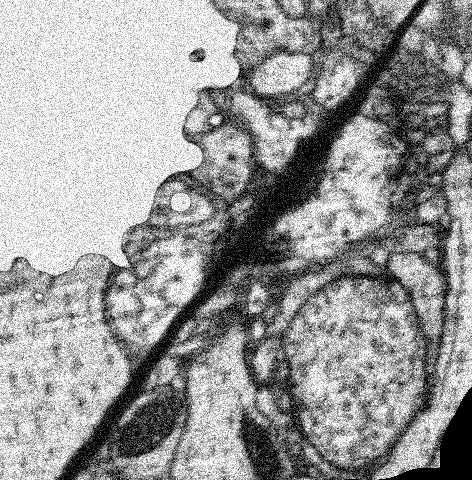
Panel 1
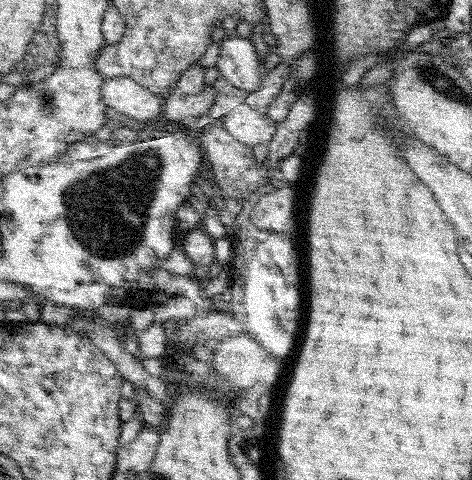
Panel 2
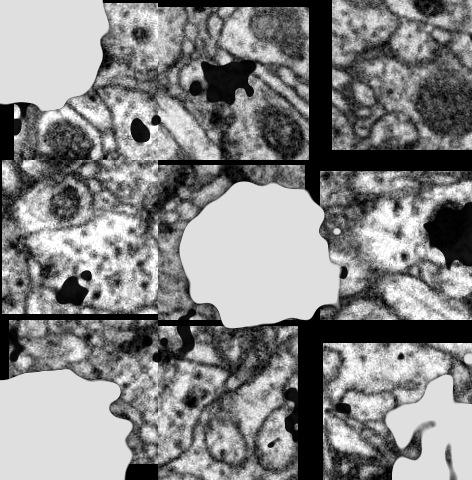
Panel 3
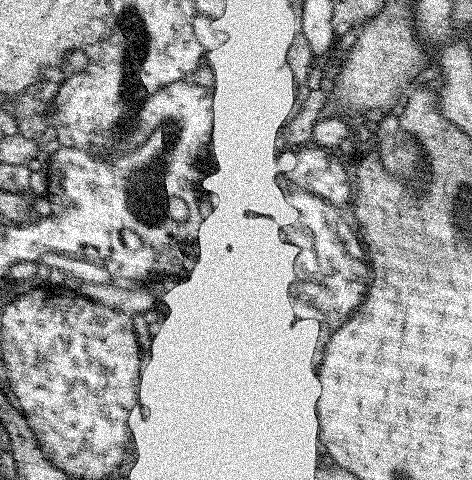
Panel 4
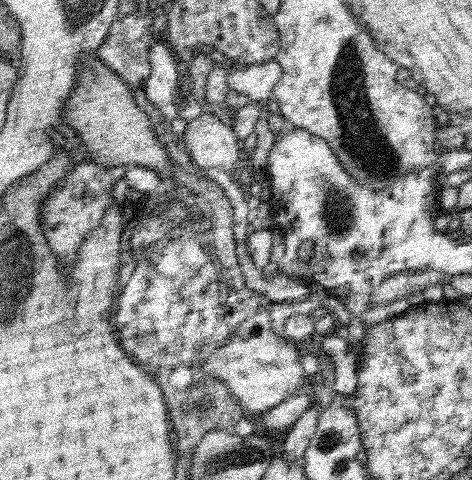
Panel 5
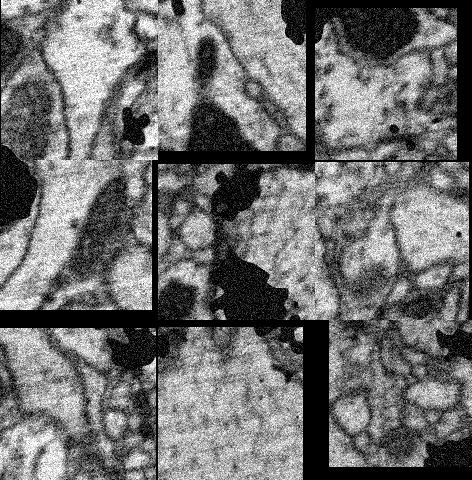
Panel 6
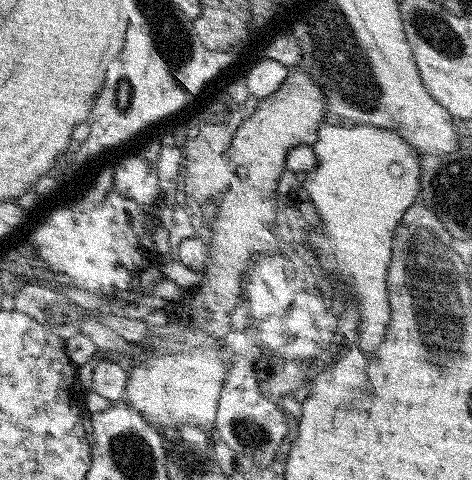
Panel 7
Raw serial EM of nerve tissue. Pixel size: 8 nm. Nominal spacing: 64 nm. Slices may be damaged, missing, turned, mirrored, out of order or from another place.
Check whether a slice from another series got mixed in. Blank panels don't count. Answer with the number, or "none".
3

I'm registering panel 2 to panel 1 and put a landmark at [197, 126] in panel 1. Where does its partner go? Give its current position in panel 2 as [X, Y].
[255, 137]

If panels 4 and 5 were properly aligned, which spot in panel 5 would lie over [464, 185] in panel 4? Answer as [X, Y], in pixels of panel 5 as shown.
[17, 233]

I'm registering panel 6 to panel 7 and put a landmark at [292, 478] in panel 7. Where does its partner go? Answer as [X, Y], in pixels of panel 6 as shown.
[333, 317]

